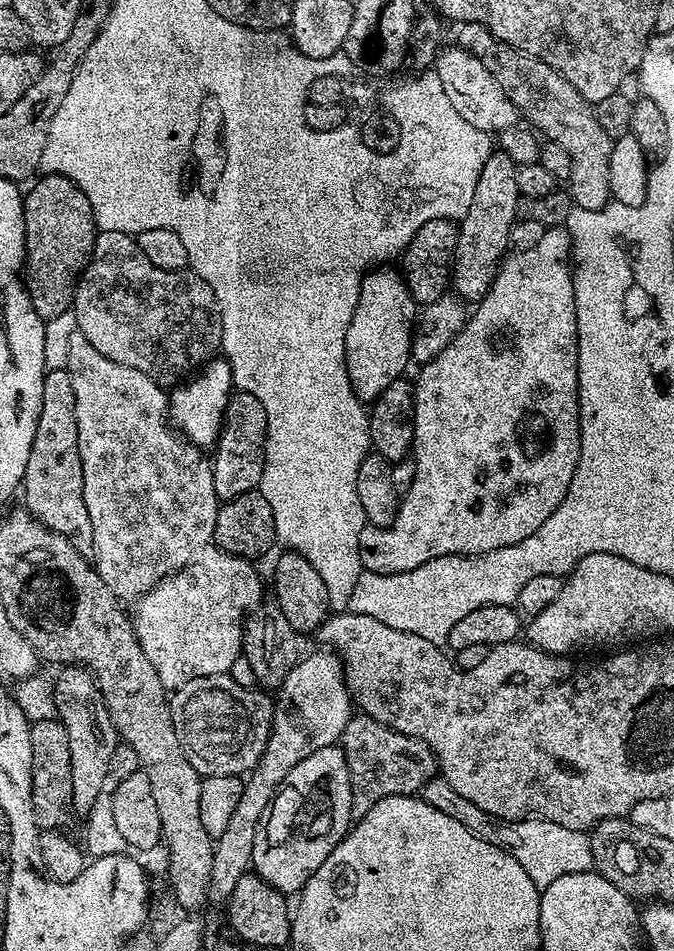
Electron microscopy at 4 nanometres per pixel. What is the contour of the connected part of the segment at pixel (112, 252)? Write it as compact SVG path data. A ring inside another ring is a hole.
M97 231L92 257L76 283L71 310L76 315L78 331L98 354L106 354L106 358L122 366L142 370L146 378L161 386L179 385L221 351L222 314L211 286L191 270L167 272L154 266L142 254L136 236L126 232Z

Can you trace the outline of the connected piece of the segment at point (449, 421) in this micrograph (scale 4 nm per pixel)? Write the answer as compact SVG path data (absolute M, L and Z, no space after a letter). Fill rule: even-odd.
M549 227L544 237L539 239L536 246L530 249L522 249L513 251L511 254L504 257L500 261L500 269L494 278L492 288L481 296L478 303L475 305L476 313L469 315L464 321L464 329L448 345L446 345L438 355L434 357L430 363L423 365L419 369L420 373L414 376L414 442L412 443L411 455L416 462L416 473L414 474L414 482L410 482L410 490L403 493L400 497L400 509L396 511L394 522L389 528L373 528L366 526L360 531L364 535L364 553L360 555L360 567L363 571L377 572L378 574L394 575L402 571L414 570L415 567L422 566L426 562L430 562L435 556L481 556L490 550L502 550L502 546L514 546L514 542L522 542L522 538L530 538L530 534L534 534L534 530L538 530L538 526L542 526L542 522L546 522L546 518L550 518L550 514L554 514L554 510L564 500L566 490L570 486L570 482L574 478L574 470L578 466L578 458L580 457L580 403L578 402L578 338L576 337L576 311L574 310L574 282L572 281L572 239L568 237L567 227Z

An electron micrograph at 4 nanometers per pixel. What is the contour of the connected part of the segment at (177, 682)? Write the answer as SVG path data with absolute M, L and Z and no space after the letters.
M209 546L201 550L185 568L158 582L144 596L135 601L131 609L132 629L150 662L162 678L162 686L175 690L194 678L223 676L231 673L236 660L241 659L244 647L244 618L261 603L264 588L251 559L235 556L222 549Z

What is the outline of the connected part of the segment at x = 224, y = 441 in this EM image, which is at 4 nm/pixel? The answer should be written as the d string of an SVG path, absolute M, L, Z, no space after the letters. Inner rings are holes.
M233 391L224 411L224 421L220 427L220 436L216 439L211 453L214 494L223 502L233 500L247 492L259 489L266 462L266 438L268 437L268 415L249 392Z

